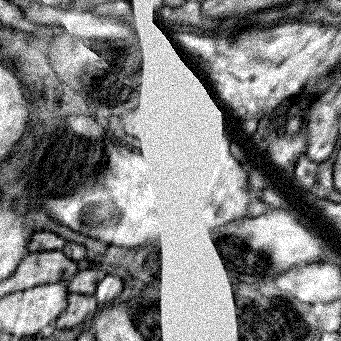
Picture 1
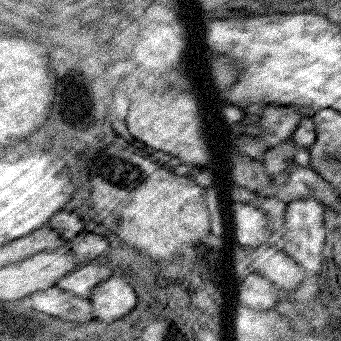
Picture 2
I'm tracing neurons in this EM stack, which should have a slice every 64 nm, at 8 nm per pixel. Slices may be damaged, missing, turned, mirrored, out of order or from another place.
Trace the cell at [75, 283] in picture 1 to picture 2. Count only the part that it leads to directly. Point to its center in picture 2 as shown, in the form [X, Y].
[91, 275]

